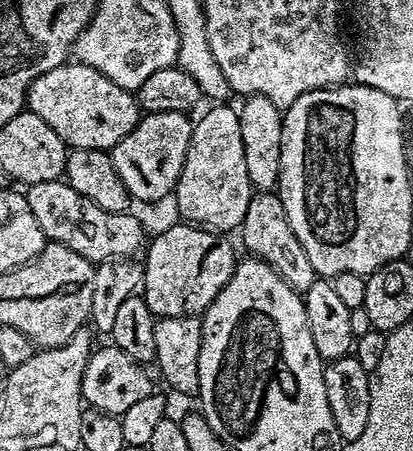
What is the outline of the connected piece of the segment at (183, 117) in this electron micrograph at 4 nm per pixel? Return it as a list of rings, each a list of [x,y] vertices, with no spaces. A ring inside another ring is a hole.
[[[183,112],[142,113],[137,127],[113,146],[115,172],[119,172],[119,180],[123,180],[130,199],[157,202],[176,191],[187,148],[191,144],[193,124],[194,119]]]

